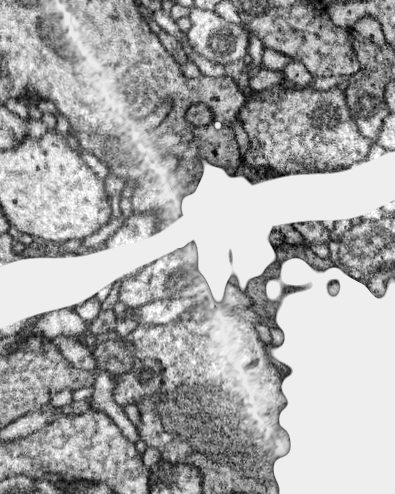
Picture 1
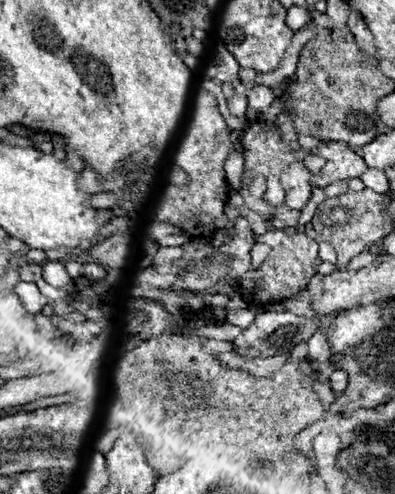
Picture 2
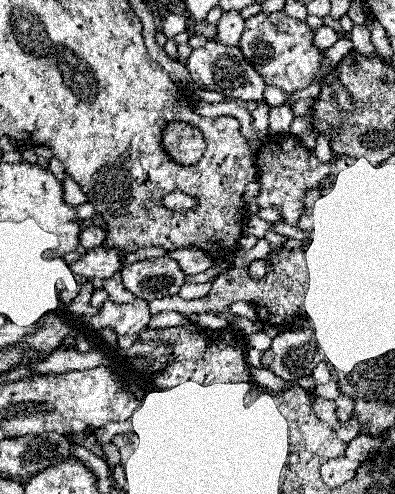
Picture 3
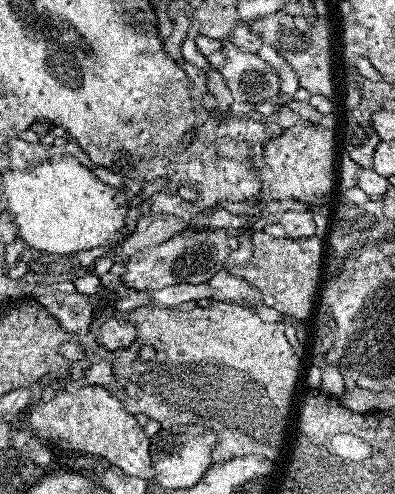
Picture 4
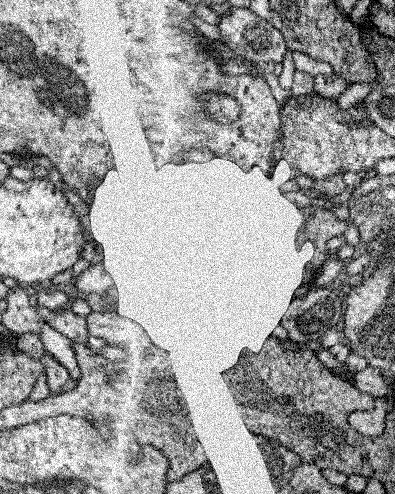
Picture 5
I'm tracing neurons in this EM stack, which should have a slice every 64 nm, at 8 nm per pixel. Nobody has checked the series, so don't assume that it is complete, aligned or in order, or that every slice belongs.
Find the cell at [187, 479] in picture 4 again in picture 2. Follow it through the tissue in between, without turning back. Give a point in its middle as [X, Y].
[129, 477]

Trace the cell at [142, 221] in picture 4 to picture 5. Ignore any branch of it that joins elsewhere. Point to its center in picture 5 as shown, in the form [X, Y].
[98, 278]

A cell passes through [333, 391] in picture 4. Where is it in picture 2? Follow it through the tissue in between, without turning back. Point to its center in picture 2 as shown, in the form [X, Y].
[340, 381]

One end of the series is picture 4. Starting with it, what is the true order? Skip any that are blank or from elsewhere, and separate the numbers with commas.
4, 1, 5, 3, 2

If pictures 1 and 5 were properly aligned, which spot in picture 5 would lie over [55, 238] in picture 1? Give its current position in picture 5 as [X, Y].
[35, 280]

